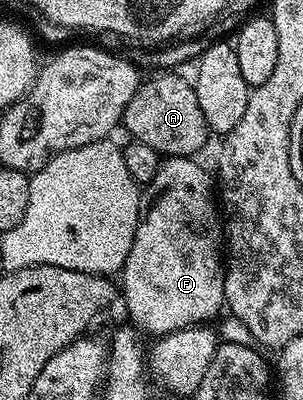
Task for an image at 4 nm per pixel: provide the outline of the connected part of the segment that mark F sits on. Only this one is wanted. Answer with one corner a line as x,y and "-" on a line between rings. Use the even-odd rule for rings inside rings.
170,156
166,157
156,170
156,174
152,180
146,185
143,192
143,209
140,213
140,218
137,226
137,233
134,234
133,246
130,247
129,257
126,258
126,262
123,264
123,269
119,273
119,286
121,289
121,298
123,296
125,300
125,306
127,312
131,318
130,323
144,335
153,334
155,338
163,337
166,334
173,333
180,329
184,329
189,326
196,326
208,323
212,321
211,318
218,314
219,310
225,304
224,298
224,280
223,280
223,254
221,251
221,245
223,242
223,222
221,214
215,199
215,192
213,189
213,180
211,180
208,174
197,164
196,159
186,156

